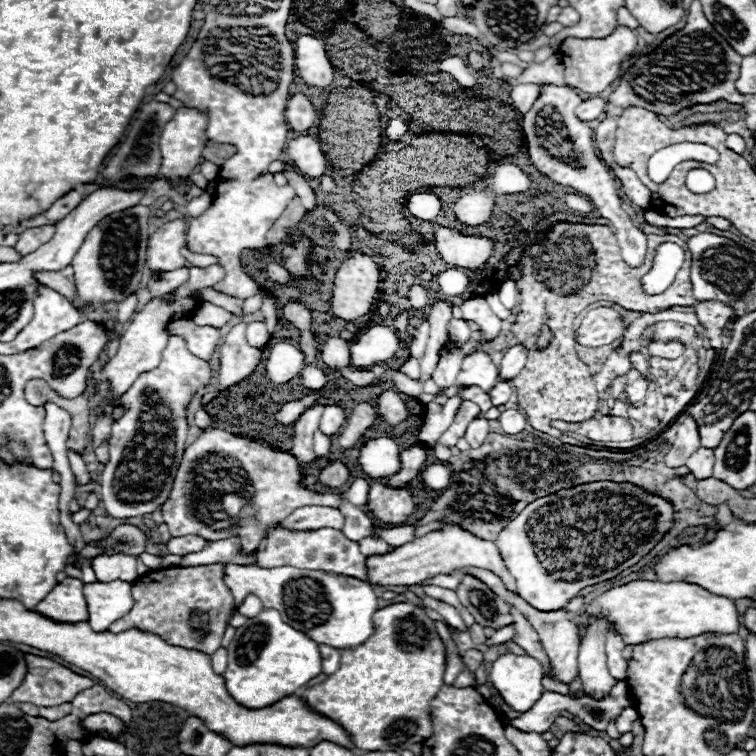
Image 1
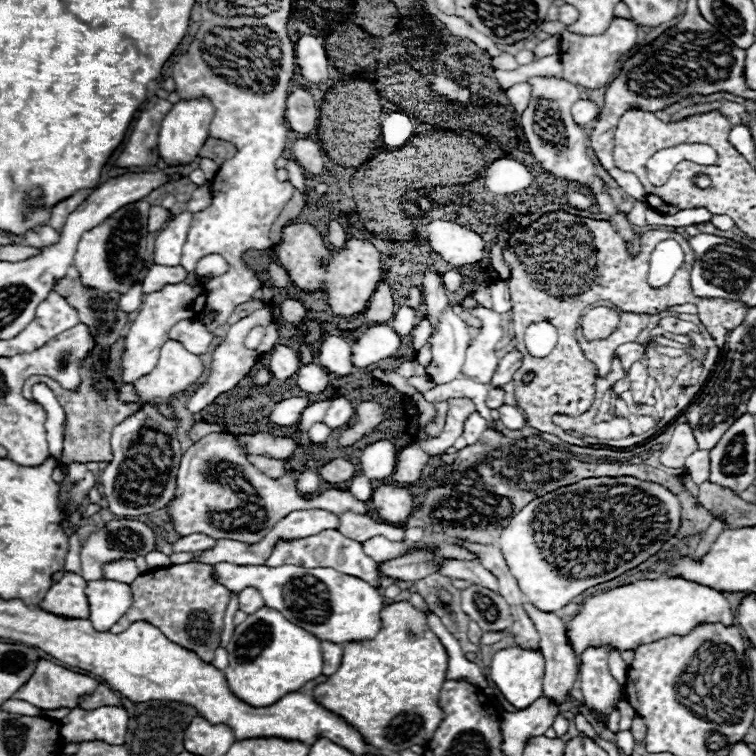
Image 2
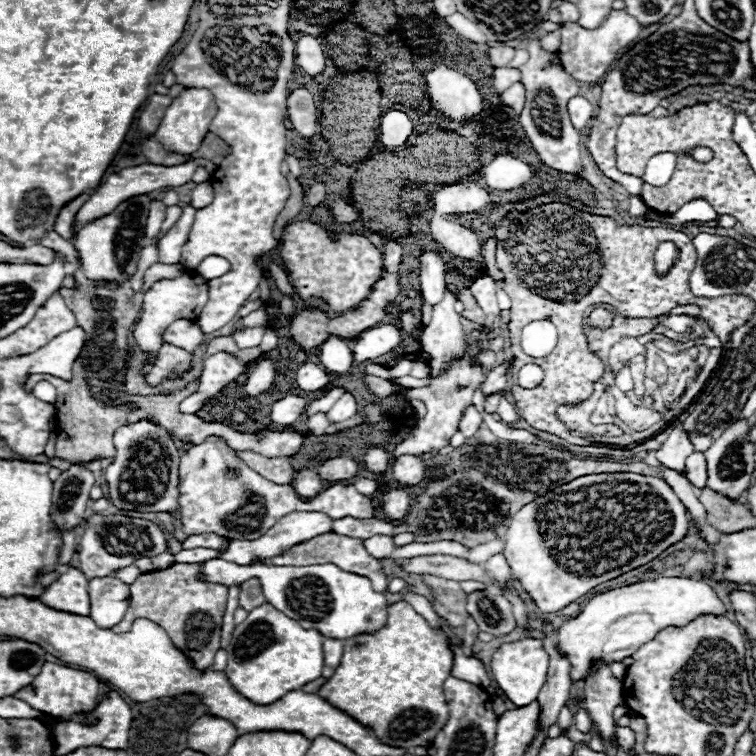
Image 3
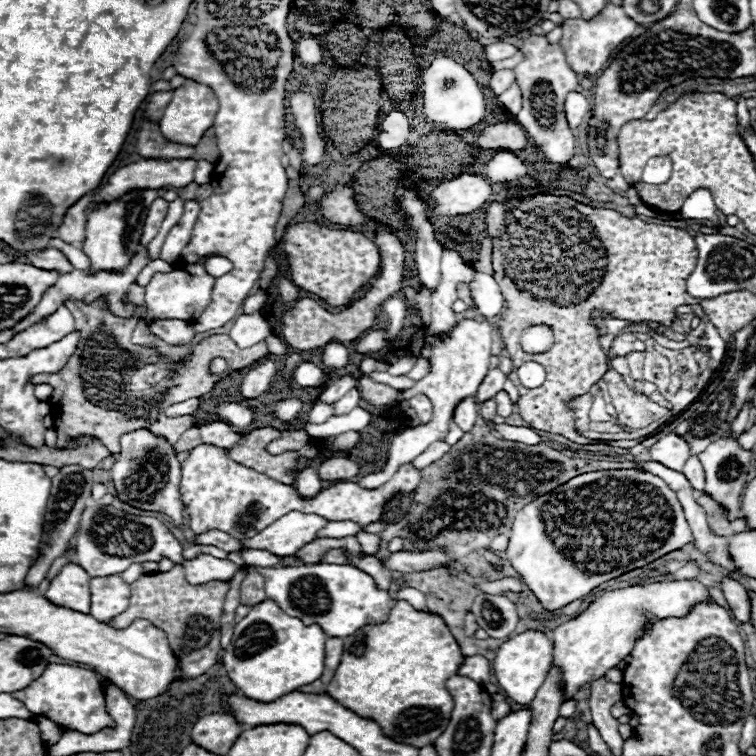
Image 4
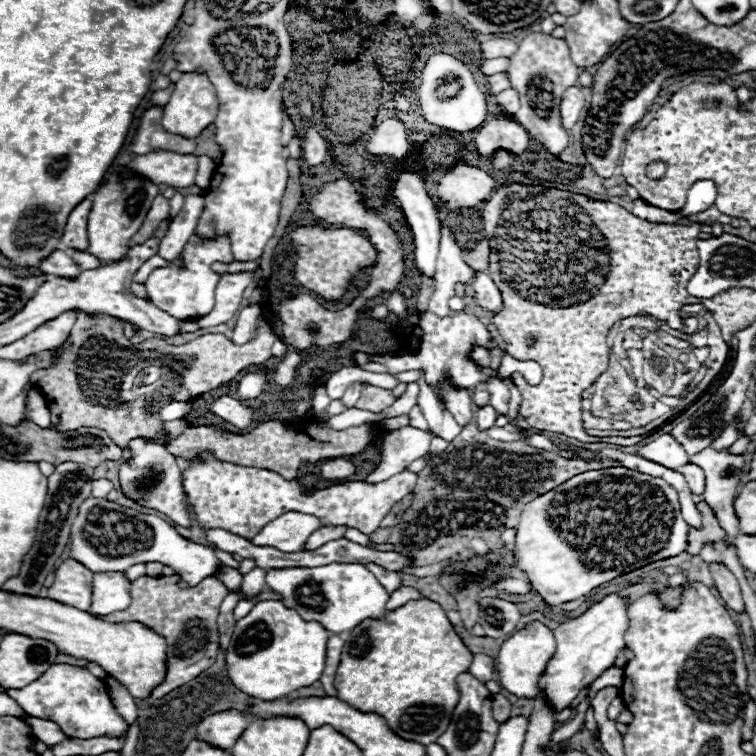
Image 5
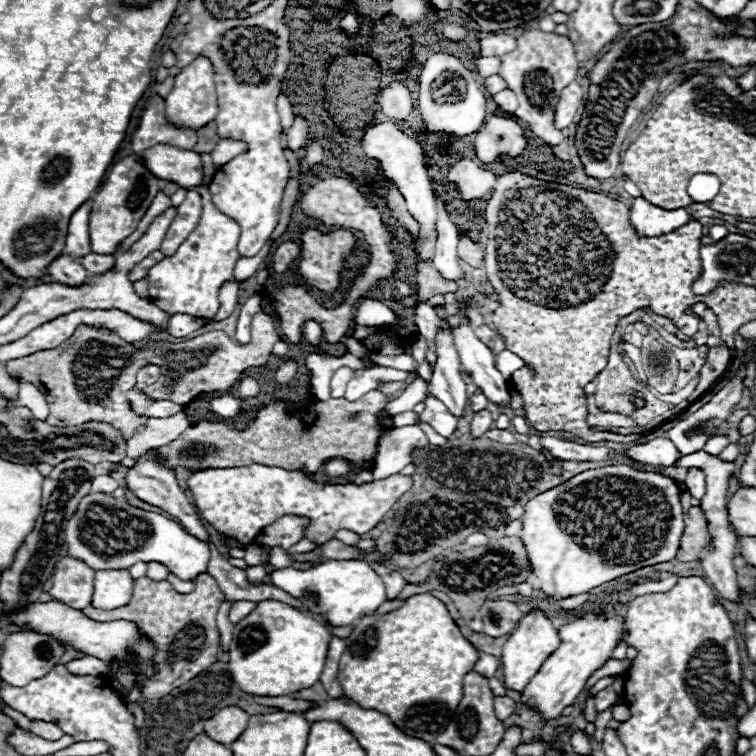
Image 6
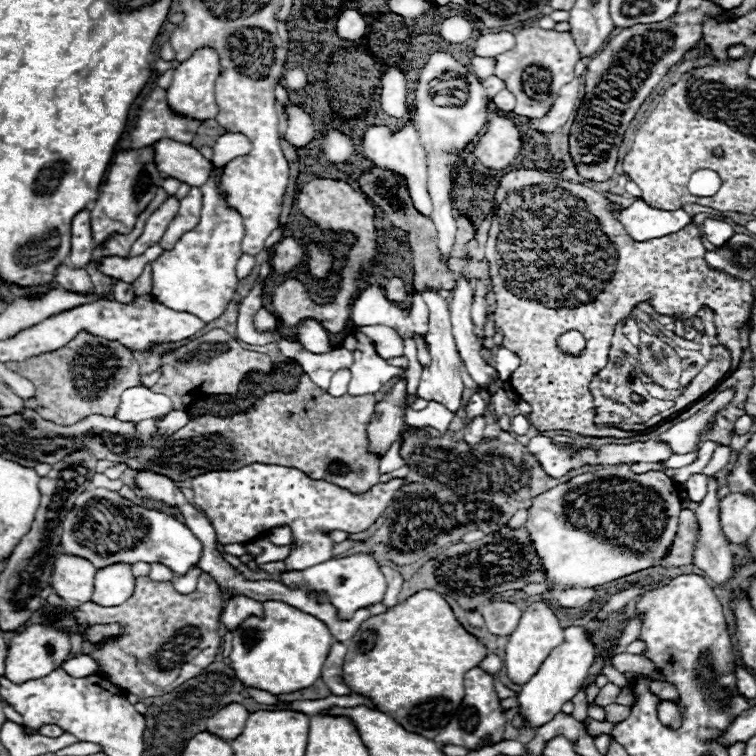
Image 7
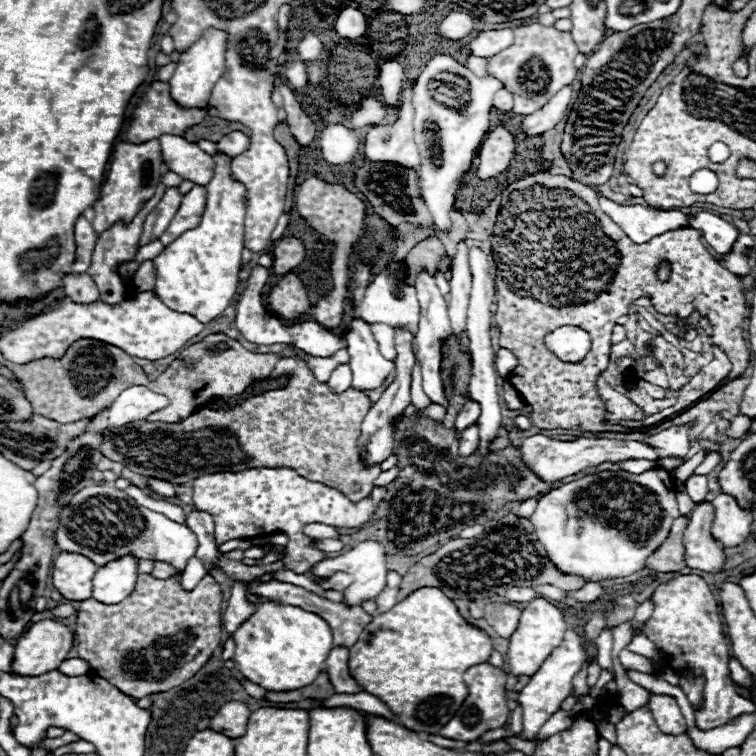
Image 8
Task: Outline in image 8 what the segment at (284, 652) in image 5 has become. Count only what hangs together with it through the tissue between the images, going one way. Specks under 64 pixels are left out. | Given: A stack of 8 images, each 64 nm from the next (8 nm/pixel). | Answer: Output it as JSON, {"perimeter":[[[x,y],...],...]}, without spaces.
{"perimeter":[[[264,602],[256,612],[234,632],[236,670],[264,690],[286,692],[298,690],[314,682],[324,668],[324,662],[334,648],[332,630],[324,618],[298,606]]]}

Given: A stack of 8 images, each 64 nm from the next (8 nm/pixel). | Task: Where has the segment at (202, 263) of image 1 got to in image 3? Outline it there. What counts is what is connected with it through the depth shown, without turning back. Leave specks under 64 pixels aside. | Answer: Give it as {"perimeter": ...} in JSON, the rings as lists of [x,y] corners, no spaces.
{"perimeter":[[[216,255],[206,257],[196,268],[196,272],[204,278],[211,280],[220,277],[231,269],[230,263]]]}

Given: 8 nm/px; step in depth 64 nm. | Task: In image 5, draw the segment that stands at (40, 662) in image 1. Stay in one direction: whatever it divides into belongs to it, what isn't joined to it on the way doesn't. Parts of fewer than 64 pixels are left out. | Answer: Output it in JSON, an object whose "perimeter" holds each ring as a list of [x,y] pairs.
{"perimeter":[[[52,664],[46,670],[46,674],[42,674],[38,680],[30,682],[20,690],[6,690],[6,694],[12,700],[16,700],[18,706],[28,716],[56,722],[62,728],[62,732],[70,738],[84,738],[84,740],[98,736],[120,738],[128,734],[128,724],[116,712],[104,682],[92,676],[90,672],[82,668],[74,668],[70,664]]]}

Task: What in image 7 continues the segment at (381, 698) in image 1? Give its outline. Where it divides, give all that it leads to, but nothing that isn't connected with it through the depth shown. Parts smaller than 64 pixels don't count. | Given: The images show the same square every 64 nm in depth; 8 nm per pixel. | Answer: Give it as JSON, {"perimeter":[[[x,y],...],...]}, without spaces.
{"perimeter":[[[420,590],[402,604],[396,604],[378,616],[370,616],[346,646],[344,678],[350,690],[372,698],[380,712],[390,714],[408,732],[420,734],[428,740],[432,740],[450,722],[464,700],[464,674],[478,666],[488,654],[486,646],[474,634],[464,630],[450,604],[436,590]]]}

